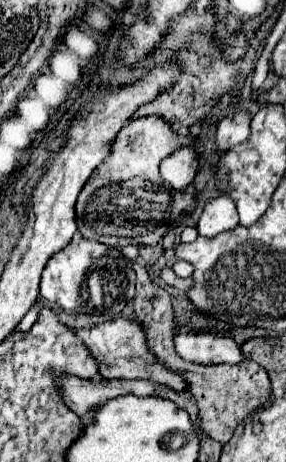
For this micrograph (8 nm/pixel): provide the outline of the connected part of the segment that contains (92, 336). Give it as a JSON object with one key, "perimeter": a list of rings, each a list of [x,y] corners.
{"perimeter":[[[111,319],[93,327],[85,327],[85,329],[77,329],[75,331],[81,341],[89,347],[91,355],[99,361],[99,371],[101,377],[105,379],[149,379],[161,385],[167,385],[175,391],[185,391],[187,389],[187,381],[183,381],[179,377],[179,373],[167,369],[167,365],[163,365],[161,361],[157,361],[155,353],[149,351],[147,343],[145,343],[145,333],[143,327],[137,321],[129,321],[129,319]]]}

